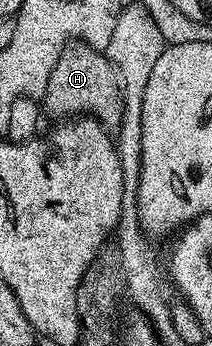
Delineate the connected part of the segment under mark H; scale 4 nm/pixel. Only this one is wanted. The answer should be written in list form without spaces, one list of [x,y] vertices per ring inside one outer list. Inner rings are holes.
[[[71,43],[63,50],[50,73],[43,106],[46,113],[48,110],[56,118],[85,115],[98,119],[108,128],[118,127],[123,115],[123,94],[118,70],[102,51],[94,50],[83,43]]]

